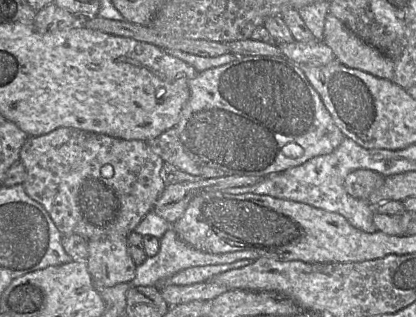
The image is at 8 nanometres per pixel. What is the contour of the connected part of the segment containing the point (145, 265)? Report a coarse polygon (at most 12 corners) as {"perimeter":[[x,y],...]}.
{"perimeter":[[170,228],[130,286],[155,286],[190,267],[258,259],[250,250],[199,251]]}

